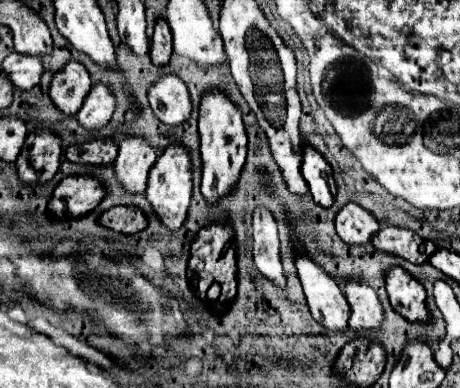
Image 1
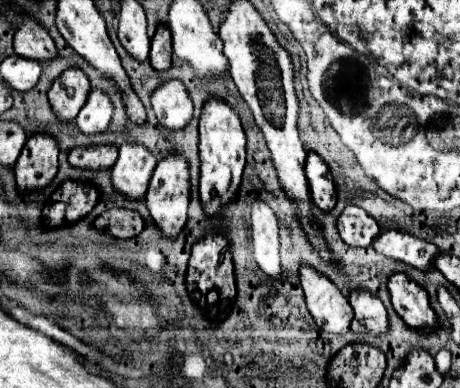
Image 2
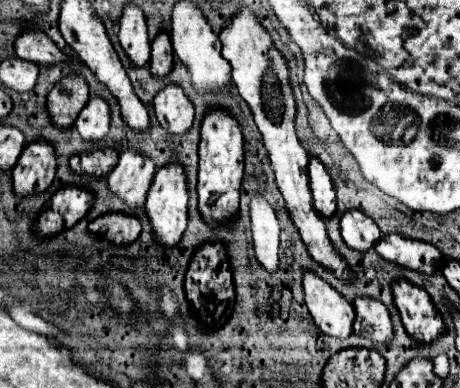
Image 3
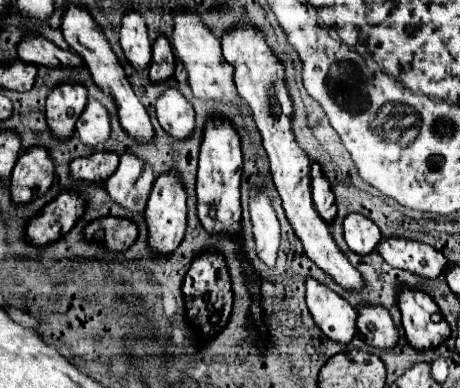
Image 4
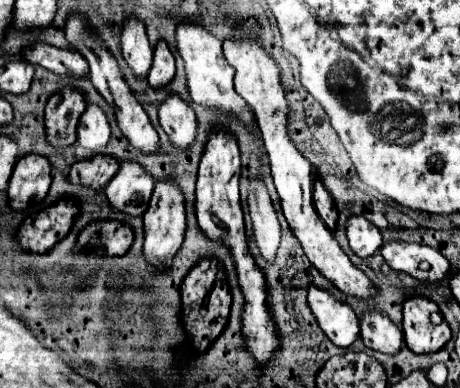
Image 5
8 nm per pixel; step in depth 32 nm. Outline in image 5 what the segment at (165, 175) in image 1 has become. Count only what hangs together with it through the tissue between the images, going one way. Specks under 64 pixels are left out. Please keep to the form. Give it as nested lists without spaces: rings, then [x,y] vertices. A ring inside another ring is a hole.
[[[158,180],[152,192],[152,198],[148,202],[148,208],[144,212],[144,254],[146,260],[152,264],[166,262],[170,264],[172,256],[178,252],[182,240],[184,240],[184,230],[186,230],[186,204],[184,204],[184,194],[172,180]]]

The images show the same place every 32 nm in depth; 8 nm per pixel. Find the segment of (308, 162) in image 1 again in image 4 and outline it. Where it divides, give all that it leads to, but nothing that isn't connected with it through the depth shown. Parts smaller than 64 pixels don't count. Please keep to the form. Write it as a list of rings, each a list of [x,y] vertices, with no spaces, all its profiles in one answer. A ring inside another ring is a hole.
[[[312,162],[312,194],[314,194],[314,208],[318,210],[318,214],[326,220],[332,222],[332,218],[336,216],[336,200],[334,200],[334,192],[330,188],[330,182],[326,178],[326,174],[322,172],[318,162]]]

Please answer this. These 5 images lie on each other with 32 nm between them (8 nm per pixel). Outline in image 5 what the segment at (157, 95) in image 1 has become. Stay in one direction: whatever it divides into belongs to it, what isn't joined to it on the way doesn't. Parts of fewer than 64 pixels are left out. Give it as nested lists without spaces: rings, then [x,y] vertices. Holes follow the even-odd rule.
[[[168,94],[168,98],[158,104],[158,120],[176,146],[186,148],[196,136],[194,110],[178,94]]]

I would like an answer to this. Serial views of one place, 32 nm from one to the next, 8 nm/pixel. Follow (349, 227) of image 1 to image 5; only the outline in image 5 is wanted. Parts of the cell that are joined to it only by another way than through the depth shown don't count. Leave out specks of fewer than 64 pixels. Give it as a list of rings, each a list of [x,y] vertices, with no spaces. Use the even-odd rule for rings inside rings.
[[[350,216],[346,220],[346,238],[354,254],[372,256],[382,246],[380,230],[362,216]]]

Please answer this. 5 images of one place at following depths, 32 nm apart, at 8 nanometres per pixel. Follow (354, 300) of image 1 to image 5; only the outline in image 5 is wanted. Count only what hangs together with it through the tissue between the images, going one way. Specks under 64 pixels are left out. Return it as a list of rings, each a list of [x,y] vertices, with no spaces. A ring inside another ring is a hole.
[[[380,310],[364,312],[360,318],[360,338],[368,348],[384,354],[396,354],[402,346],[400,328]]]

